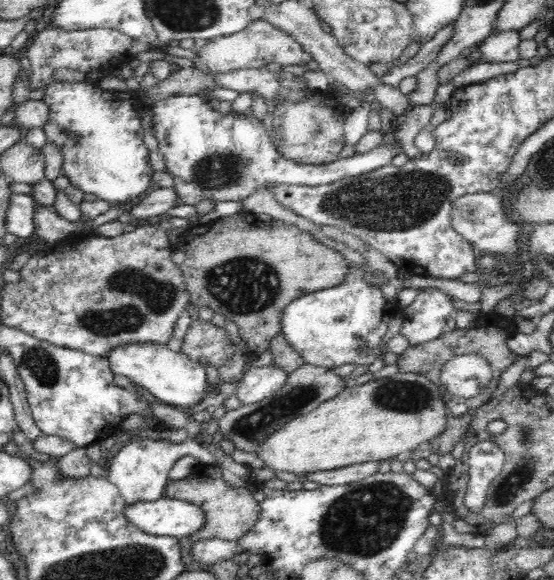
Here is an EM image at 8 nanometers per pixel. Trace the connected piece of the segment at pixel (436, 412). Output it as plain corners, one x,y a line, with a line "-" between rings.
398,371
397,374
386,376
382,378
372,379
365,384
357,385
355,383
348,384
339,393
336,393
330,400
325,400
320,403
318,408
307,412
305,415
297,416
282,424
274,432
264,437
255,448
255,452
265,464
276,472
288,472
302,476
302,474
310,474
310,472
326,472
325,470
334,470
351,464
362,464
362,462
380,461
386,459
393,459
395,457
402,457
414,450
416,446
420,446
422,442
429,442
432,438
436,438
438,434
442,434
442,430
446,430
446,403
444,403
444,396
446,392
441,388
441,385
436,381
432,382
426,375
420,375
413,372

